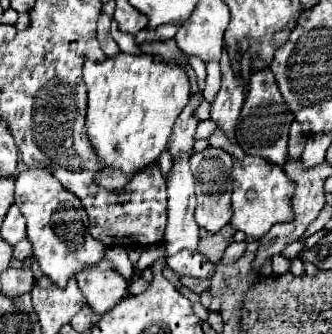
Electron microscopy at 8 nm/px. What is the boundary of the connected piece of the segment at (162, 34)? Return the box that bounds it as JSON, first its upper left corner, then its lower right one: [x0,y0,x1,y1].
[134,26,178,44]

